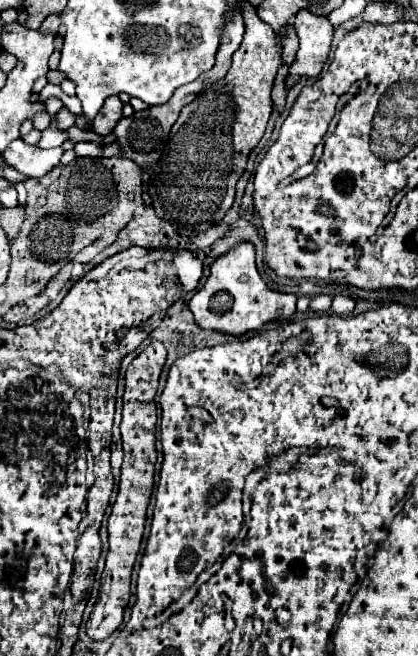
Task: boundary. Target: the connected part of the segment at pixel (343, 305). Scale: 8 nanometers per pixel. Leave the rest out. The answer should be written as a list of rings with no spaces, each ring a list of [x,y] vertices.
[[[336,293],[332,301],[332,311],[336,315],[350,315],[354,311],[354,299],[348,293]]]

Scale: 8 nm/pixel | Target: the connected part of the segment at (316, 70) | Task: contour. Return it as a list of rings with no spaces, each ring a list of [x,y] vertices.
[[[298,11],[294,17],[294,29],[300,37],[300,47],[290,65],[290,75],[300,73],[306,77],[318,77],[330,53],[334,27],[326,17],[312,17],[310,11]]]

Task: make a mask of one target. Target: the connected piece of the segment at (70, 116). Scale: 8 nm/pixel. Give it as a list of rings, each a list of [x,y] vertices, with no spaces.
[[[62,107],[62,109],[52,117],[52,121],[56,123],[56,127],[58,127],[58,129],[66,131],[66,129],[74,127],[74,123],[76,123],[76,115],[74,115],[72,111],[68,111],[66,107]]]

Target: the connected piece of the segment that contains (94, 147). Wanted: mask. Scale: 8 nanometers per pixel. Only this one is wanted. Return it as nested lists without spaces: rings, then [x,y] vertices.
[[[80,141],[74,151],[80,155],[80,157],[104,157],[102,155],[102,143],[92,143],[92,141]]]

